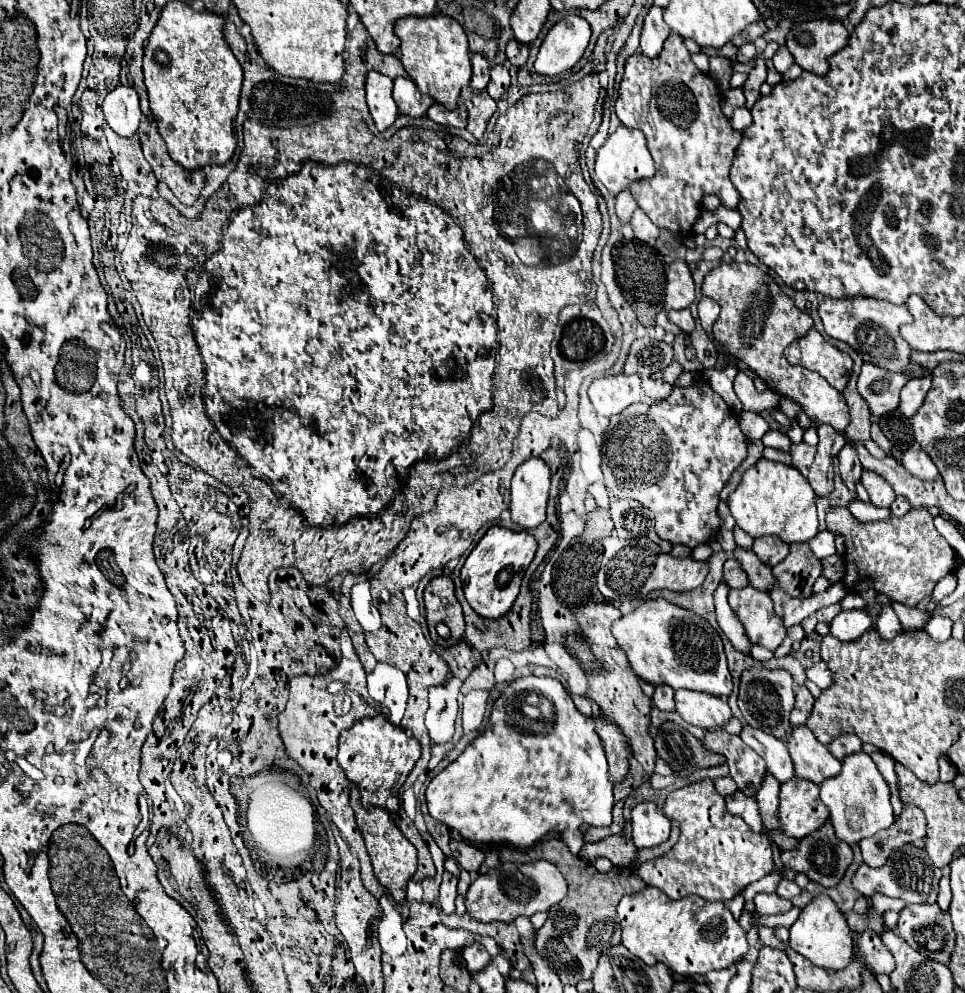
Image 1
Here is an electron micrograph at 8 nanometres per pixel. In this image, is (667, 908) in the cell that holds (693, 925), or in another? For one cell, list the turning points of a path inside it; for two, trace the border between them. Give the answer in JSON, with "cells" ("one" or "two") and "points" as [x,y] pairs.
{"cells":"one","points":[[671,914]]}

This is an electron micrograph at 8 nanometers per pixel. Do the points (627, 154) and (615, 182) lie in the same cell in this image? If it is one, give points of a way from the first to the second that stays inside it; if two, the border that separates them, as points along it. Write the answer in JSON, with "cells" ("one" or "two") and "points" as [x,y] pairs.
{"cells":"one","points":[[622,168]]}

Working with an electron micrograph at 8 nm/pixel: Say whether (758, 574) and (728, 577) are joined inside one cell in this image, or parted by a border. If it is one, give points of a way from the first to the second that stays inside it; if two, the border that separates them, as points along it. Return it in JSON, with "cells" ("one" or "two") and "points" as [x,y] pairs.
{"cells":"two","points":[[731,555],[737,559],[745,570],[750,584]]}

